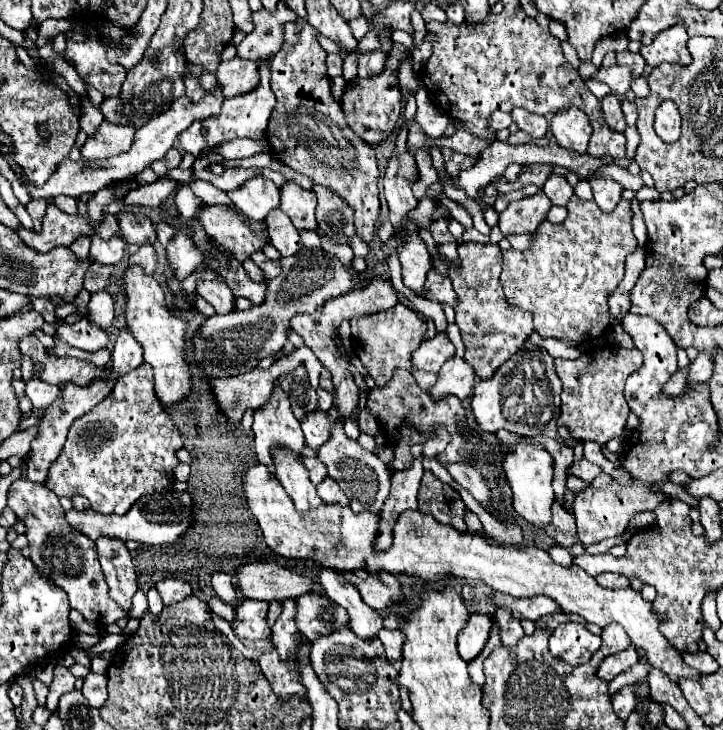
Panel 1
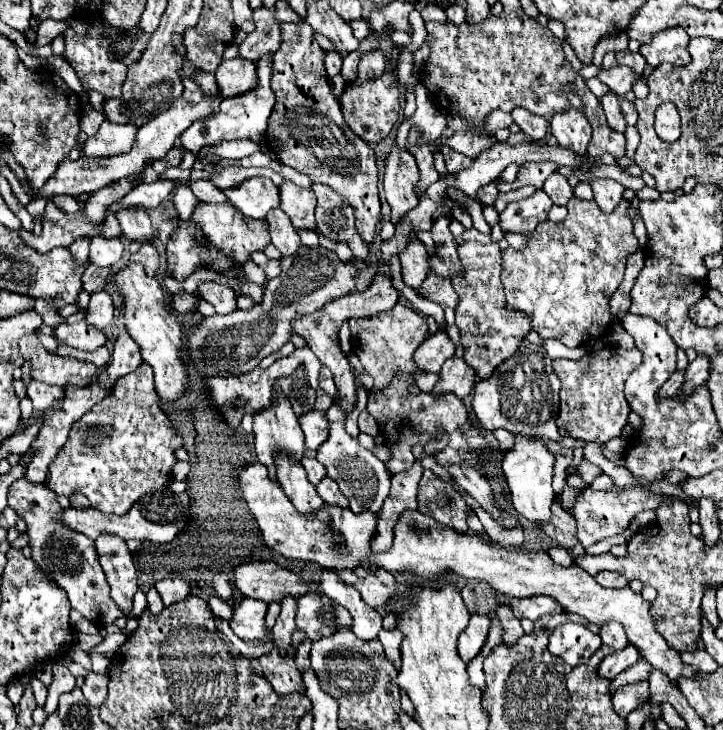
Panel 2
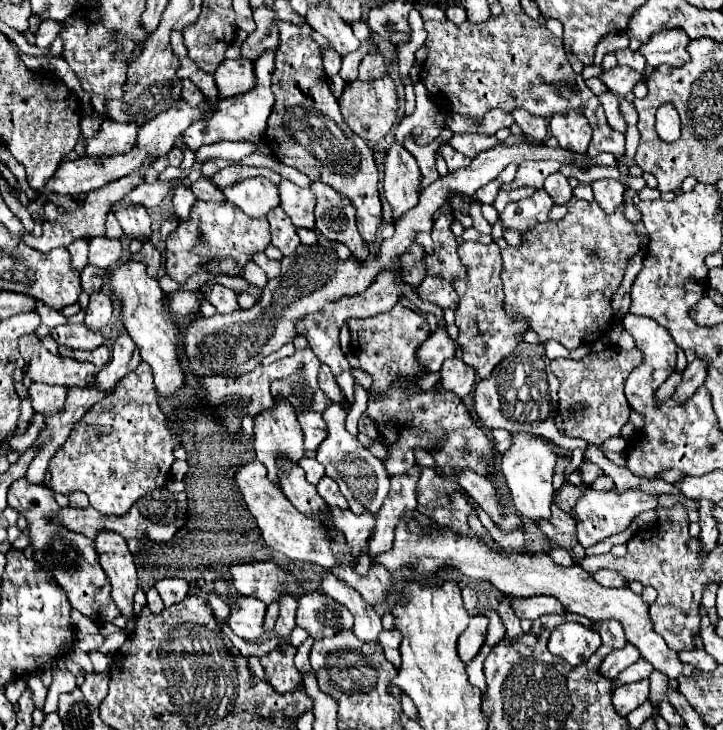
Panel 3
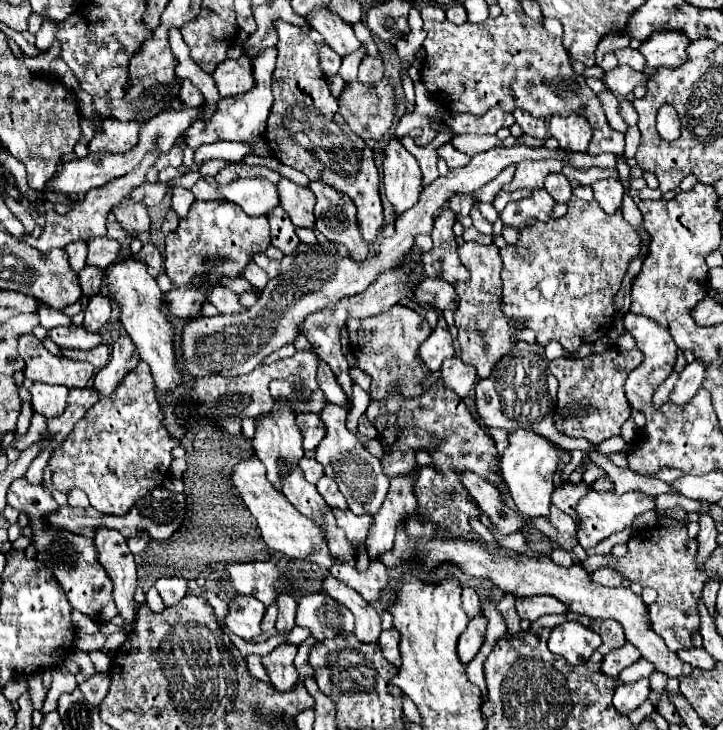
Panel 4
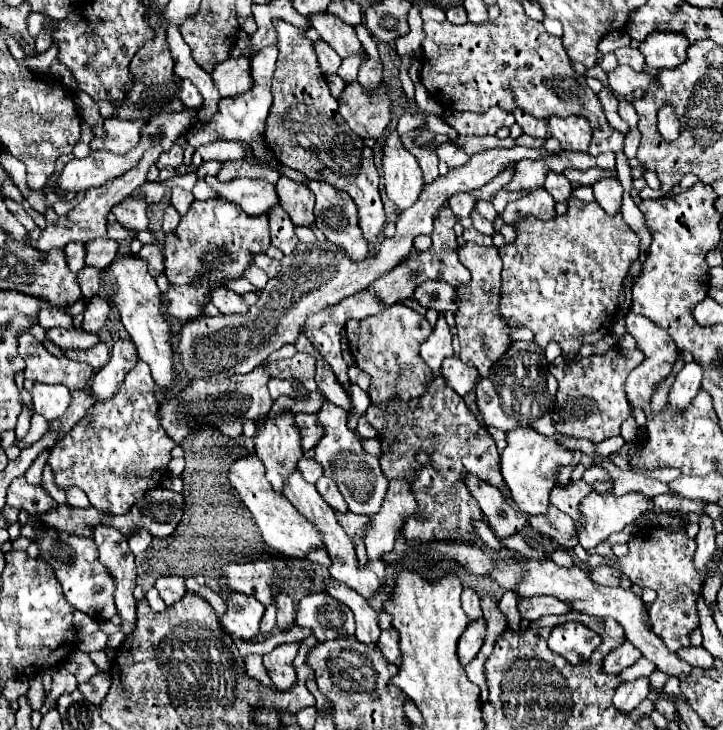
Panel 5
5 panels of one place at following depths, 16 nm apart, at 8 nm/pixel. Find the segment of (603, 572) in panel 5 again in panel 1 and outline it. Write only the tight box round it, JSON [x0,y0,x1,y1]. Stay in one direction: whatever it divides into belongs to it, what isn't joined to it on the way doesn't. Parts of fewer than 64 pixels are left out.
[596,574,630,588]

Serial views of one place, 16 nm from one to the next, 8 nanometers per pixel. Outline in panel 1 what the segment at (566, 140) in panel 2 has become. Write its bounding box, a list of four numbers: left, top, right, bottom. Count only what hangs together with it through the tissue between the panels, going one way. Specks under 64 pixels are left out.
[550,106,592,154]

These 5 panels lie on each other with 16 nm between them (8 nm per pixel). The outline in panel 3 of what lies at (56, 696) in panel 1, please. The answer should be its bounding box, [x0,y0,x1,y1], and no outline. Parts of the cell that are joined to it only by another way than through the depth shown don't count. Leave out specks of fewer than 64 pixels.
[42,662,76,712]

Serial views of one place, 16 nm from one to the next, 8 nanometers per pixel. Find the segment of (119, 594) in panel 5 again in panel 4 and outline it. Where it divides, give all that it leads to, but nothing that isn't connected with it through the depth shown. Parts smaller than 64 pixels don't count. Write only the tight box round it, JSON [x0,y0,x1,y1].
[94,528,136,632]

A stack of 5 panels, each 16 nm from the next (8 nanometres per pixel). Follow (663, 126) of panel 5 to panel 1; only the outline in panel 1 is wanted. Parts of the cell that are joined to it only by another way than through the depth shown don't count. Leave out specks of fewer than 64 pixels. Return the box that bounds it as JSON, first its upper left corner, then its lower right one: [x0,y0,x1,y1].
[654,100,680,142]

